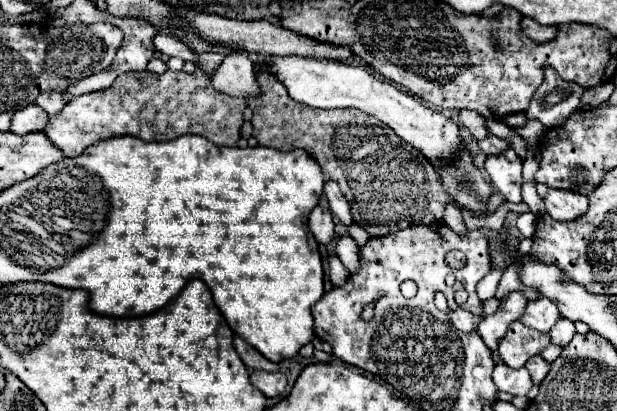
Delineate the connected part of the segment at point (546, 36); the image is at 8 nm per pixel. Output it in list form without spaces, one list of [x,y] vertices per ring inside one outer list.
[[[522,18],[522,30],[528,38],[532,38],[536,42],[550,42],[558,32],[556,26],[542,26],[532,18]]]

